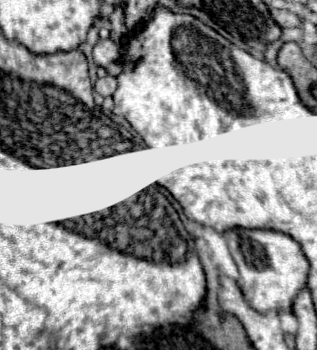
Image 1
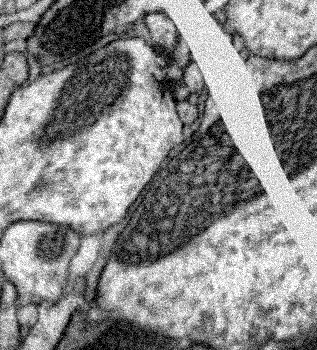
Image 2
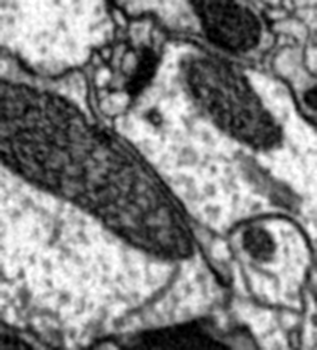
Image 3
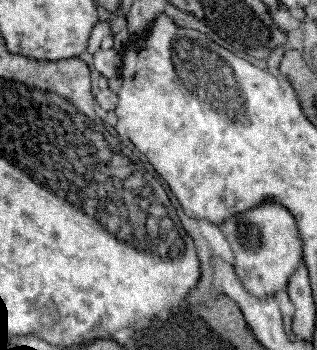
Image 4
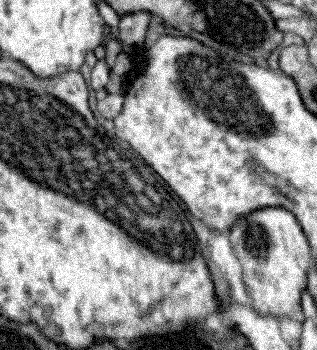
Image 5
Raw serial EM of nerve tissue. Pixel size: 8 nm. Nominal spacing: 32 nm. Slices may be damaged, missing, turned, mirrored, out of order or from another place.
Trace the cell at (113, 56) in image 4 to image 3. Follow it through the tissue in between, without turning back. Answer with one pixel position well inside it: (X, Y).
(103, 75)

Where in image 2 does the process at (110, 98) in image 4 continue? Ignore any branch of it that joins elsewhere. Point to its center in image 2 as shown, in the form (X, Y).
(186, 114)

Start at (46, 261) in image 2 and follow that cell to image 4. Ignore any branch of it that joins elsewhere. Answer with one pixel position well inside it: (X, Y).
(266, 243)

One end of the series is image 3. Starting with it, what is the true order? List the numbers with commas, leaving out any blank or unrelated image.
3, 5, 2, 1, 4

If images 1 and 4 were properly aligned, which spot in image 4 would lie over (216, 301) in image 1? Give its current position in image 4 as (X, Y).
(214, 289)

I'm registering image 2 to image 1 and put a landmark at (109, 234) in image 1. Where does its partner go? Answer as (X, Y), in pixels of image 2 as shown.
(197, 221)

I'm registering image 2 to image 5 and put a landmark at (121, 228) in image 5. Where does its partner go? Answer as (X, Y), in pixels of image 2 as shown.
(187, 239)

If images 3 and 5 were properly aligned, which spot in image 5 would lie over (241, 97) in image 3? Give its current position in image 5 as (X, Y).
(240, 95)

